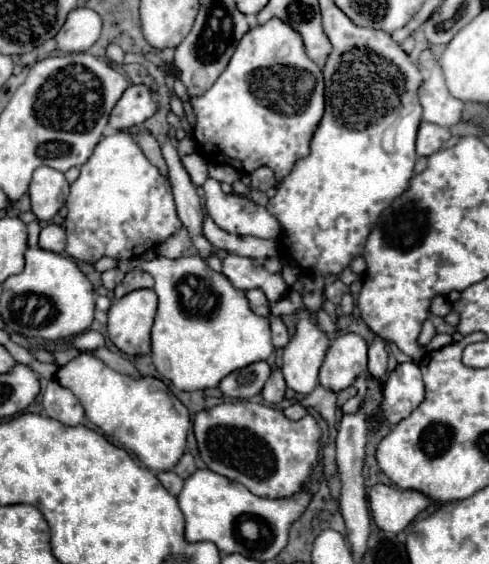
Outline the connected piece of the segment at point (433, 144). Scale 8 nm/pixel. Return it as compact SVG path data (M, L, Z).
M421 122L419 132L417 132L417 154L419 156L429 156L441 150L443 142L451 138L449 128L431 124L431 122Z

